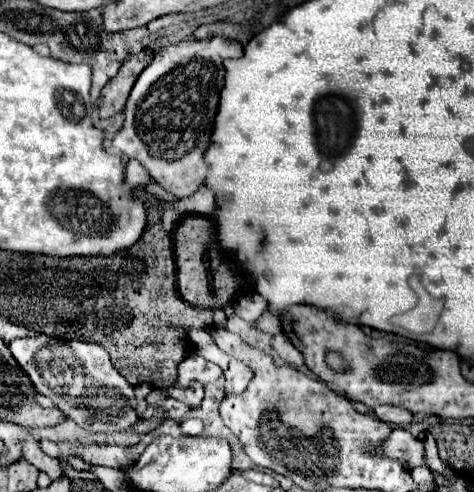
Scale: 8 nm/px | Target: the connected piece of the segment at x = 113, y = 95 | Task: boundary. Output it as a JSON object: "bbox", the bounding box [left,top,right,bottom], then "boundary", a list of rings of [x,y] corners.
{"bbox":[99,50,151,118],"boundary":[[[141,50],[139,54],[129,56],[119,74],[115,78],[109,80],[109,84],[101,90],[101,98],[99,98],[99,116],[101,118],[109,118],[119,114],[125,104],[127,104],[127,96],[131,94],[131,88],[135,84],[135,80],[139,78],[139,72],[143,72],[143,68],[147,68],[147,64],[151,62],[151,50]]]}

